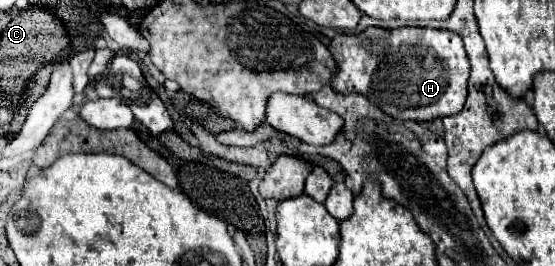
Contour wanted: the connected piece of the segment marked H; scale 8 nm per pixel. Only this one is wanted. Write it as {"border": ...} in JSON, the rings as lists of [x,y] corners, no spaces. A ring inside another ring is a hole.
{"border":[[[372,26],[360,34],[350,34],[350,36],[338,34],[328,48],[338,66],[332,78],[332,88],[344,94],[360,92],[366,98],[370,98],[370,102],[374,102],[374,106],[378,106],[384,114],[396,120],[416,120],[416,122],[436,120],[436,118],[458,114],[466,104],[470,60],[466,58],[462,38],[450,30],[418,28],[418,26],[386,30],[386,28]]]}

